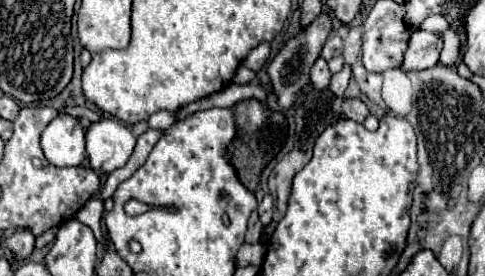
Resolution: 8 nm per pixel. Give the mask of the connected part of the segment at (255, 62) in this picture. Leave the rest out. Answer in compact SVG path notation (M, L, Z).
M261 43L259 47L255 47L255 49L245 57L243 65L249 69L253 69L253 71L261 71L261 67L263 67L265 61L267 61L267 57L269 57L269 43Z

